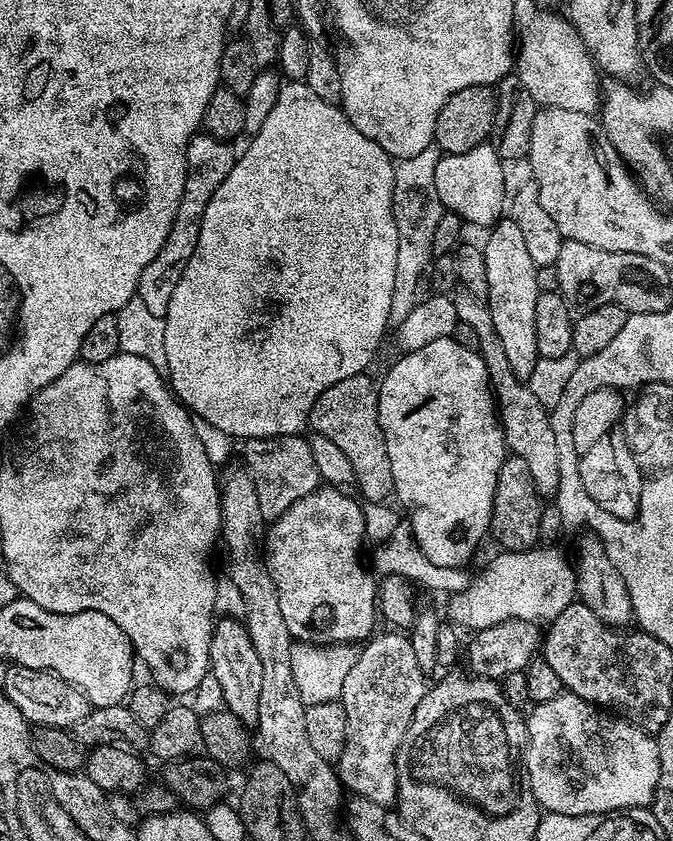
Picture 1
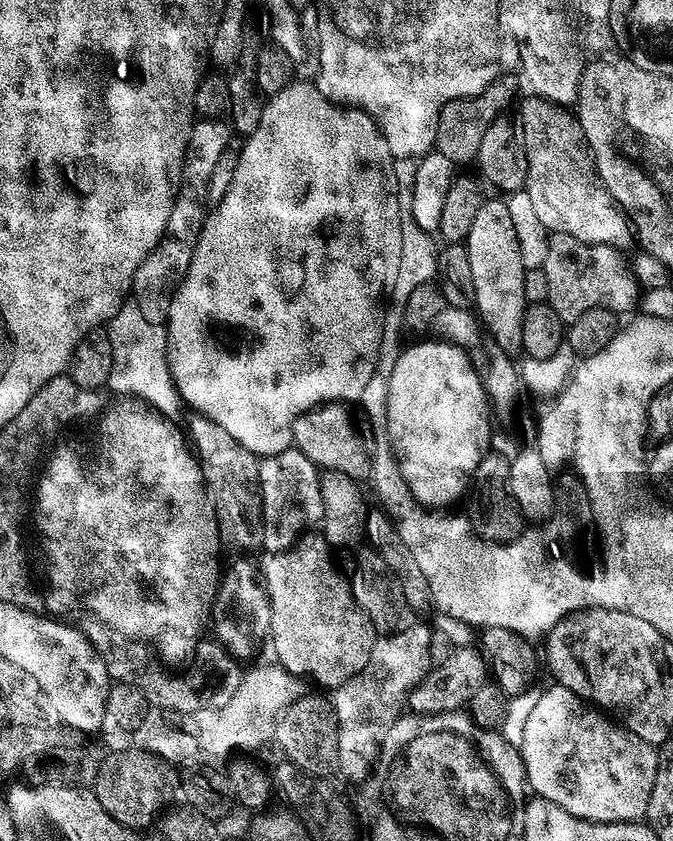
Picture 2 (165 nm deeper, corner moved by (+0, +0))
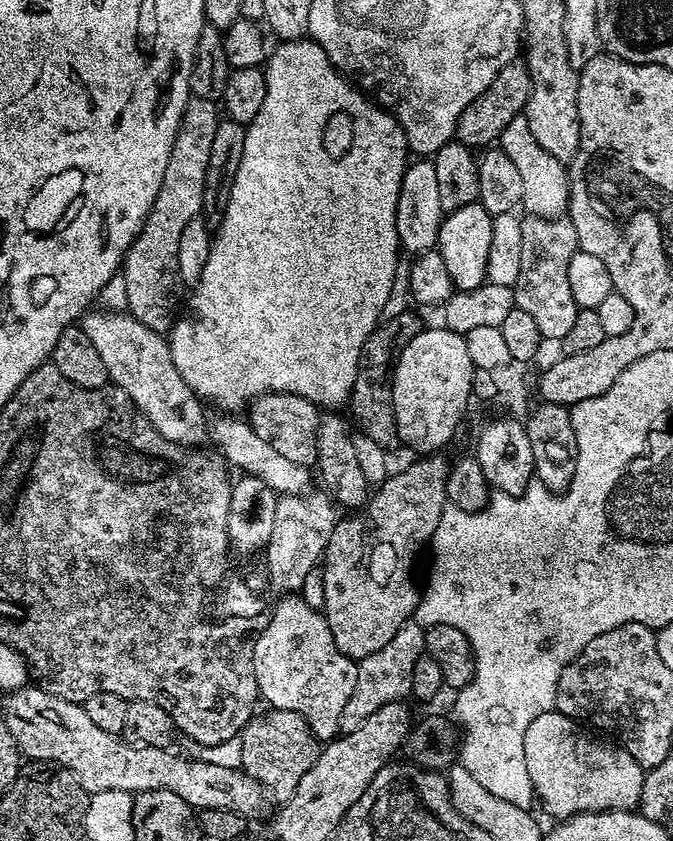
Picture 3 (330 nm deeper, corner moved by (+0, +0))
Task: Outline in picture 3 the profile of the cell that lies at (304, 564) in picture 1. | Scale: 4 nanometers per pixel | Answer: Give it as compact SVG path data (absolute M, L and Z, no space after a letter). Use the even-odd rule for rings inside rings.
M296 594L283 599L271 609L268 624L255 637L253 666L257 690L264 704L301 716L317 740L334 740L340 732L342 710L346 710L346 702L350 702L358 682L359 663L334 646L334 634L323 611L312 609Z

